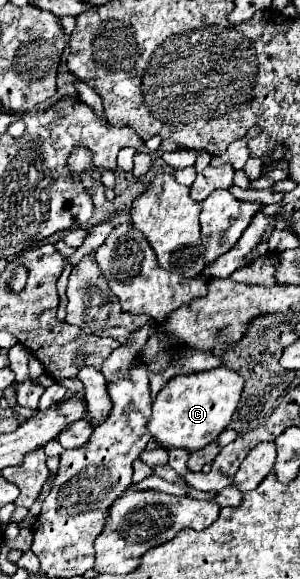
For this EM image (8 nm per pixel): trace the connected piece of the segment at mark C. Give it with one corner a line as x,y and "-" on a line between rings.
221,366
207,372
175,376
165,384
153,402
153,414
147,422
151,438
165,450
183,448
187,452
201,450
203,446
217,440
217,436
227,428
237,402
241,398
243,378

